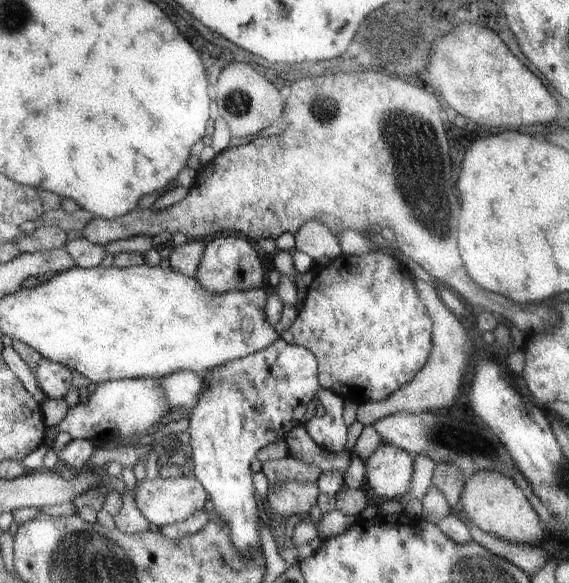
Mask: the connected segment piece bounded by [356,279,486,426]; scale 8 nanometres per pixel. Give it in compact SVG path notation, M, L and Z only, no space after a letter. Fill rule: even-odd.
M414 279L414 286L419 300L431 316L431 350L425 364L409 382L399 386L397 390L391 392L389 396L385 396L383 400L369 400L357 404L356 420L362 426L371 425L375 420L379 420L387 414L395 414L395 412L420 413L429 410L441 410L451 406L451 402L459 390L463 374L469 365L467 362L474 359L476 355L481 355L481 346L483 346L482 344L486 345L482 339L474 342L467 338L457 316L453 315L450 309L441 302L436 285L429 284L421 279Z

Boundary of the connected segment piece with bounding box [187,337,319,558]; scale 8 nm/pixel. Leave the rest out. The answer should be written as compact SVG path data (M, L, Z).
M277 337L269 346L247 354L243 358L227 360L221 366L211 366L201 375L203 390L187 417L188 443L191 446L193 459L193 471L190 475L198 479L206 490L208 498L213 503L215 519L221 520L227 526L229 540L243 558L250 558L253 552L260 550L259 528L261 528L261 521L266 523L253 496L254 488L251 483L252 472L249 463L252 458L255 458L259 448L284 438L293 427L304 424L307 403L316 396L319 387L316 368L315 356L307 348L287 344Z

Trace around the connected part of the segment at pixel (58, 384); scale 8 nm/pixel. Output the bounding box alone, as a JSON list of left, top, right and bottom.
[35,357,72,398]

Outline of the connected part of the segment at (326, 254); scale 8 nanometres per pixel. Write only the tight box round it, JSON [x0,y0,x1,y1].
[294,220,340,261]

